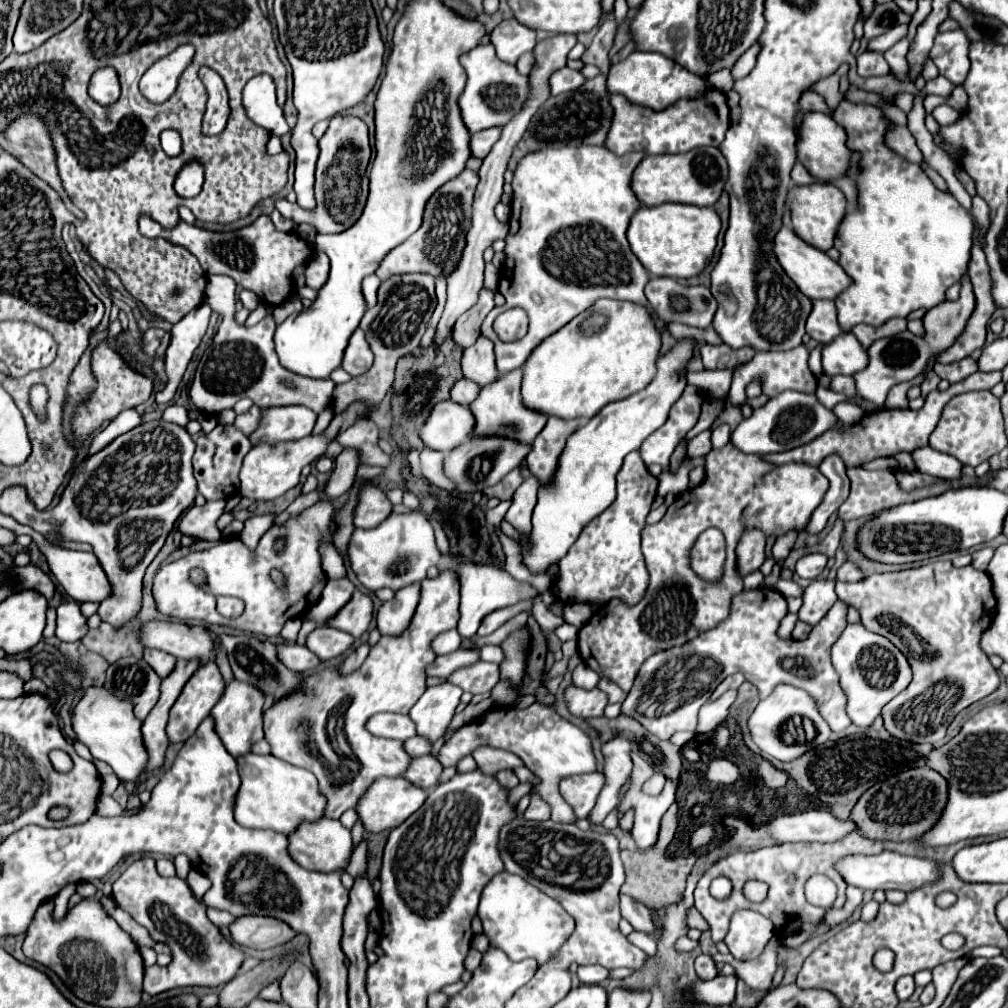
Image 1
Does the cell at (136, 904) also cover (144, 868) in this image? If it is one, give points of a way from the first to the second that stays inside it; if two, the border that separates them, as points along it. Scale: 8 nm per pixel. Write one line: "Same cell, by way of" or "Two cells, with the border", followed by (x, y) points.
Same cell, by way of (138, 886)

